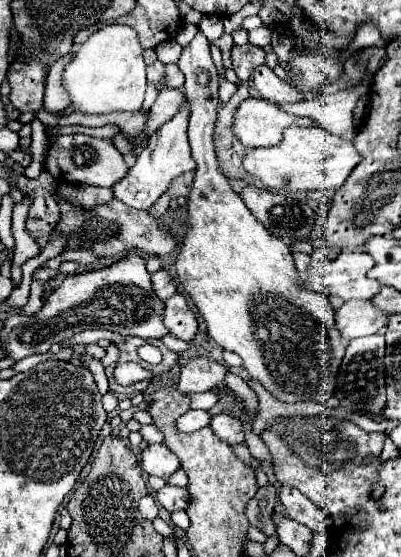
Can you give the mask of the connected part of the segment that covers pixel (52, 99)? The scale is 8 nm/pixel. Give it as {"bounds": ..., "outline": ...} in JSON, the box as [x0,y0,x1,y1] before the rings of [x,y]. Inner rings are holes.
{"bounds":[45,54,73,112],"outline":[[[73,54],[63,56],[49,70],[49,76],[47,76],[47,92],[45,92],[45,110],[47,112],[59,112],[59,110],[65,110],[69,106],[67,92],[63,90],[61,76],[63,76],[63,66],[67,66],[67,62],[71,62],[71,58],[73,58]]]}

